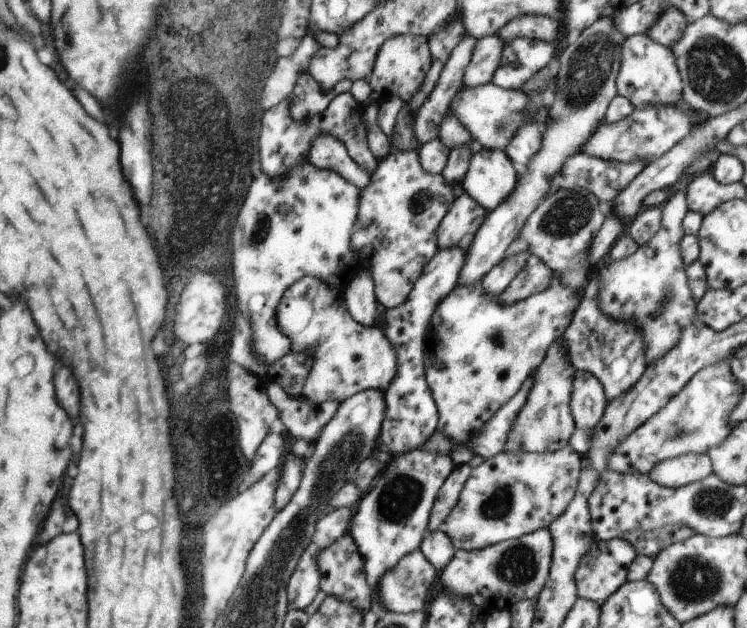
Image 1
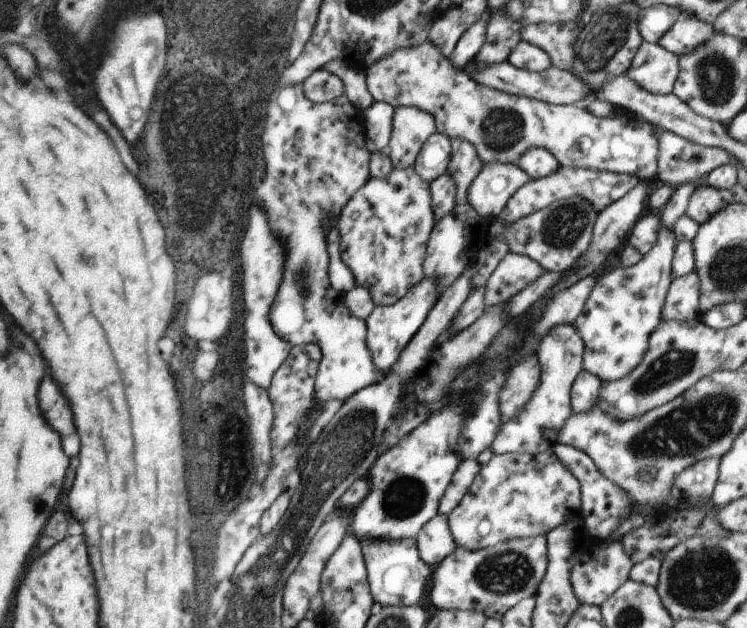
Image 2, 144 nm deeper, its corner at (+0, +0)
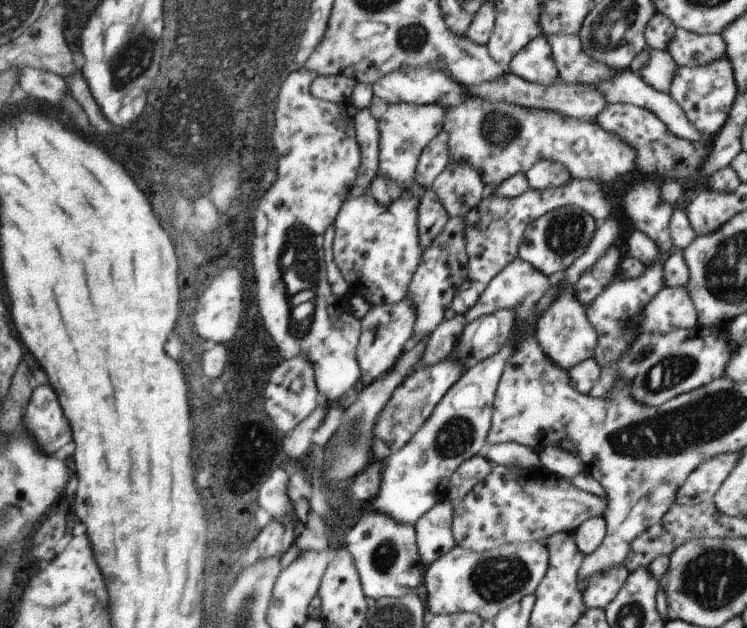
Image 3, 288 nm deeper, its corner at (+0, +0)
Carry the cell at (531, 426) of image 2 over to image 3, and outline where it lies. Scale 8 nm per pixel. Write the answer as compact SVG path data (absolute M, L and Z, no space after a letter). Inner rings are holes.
M563 286L563 290L559 290L559 296L555 298L555 302L539 318L537 328L535 328L535 336L537 336L539 344L543 346L545 354L555 364L559 364L559 368L563 368L567 372L573 366L581 364L583 360L593 358L595 348L599 344L599 334L587 316L587 306L575 296L575 286L573 288Z

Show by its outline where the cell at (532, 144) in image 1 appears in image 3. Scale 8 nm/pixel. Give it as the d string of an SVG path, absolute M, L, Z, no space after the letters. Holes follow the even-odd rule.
M541 160L535 166L531 166L531 170L525 172L525 178L527 178L531 190L543 192L543 190L555 190L559 186L569 184L571 172L563 164Z

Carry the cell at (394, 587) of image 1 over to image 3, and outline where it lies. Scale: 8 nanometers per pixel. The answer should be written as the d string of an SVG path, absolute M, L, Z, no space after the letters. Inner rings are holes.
M363 512L355 526L351 526L351 530L345 534L345 550L355 562L363 586L363 596L367 596L367 600L415 594L415 588L423 582L425 564L417 552L415 526L397 524L385 512Z

